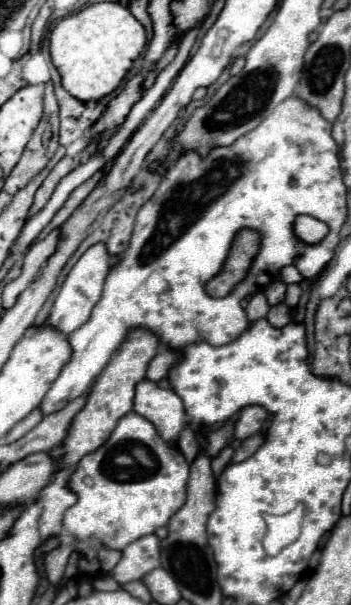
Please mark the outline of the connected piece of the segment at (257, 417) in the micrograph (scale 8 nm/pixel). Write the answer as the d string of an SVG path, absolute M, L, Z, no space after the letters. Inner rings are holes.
M247 406L239 412L237 424L235 424L235 438L237 440L245 440L253 434L257 434L259 430L263 430L267 418L267 410L263 406Z

